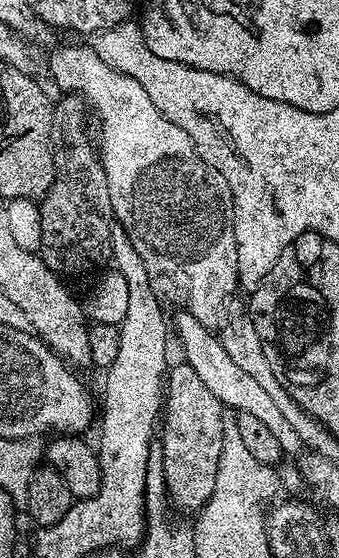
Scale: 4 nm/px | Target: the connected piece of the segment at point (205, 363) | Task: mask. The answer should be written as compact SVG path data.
M179 309L173 315L173 331L179 334L179 343L183 346L182 358L193 369L193 373L197 373L197 377L201 377L201 381L205 381L205 385L209 385L209 391L213 393L220 401L223 402L224 408L230 409L232 412L238 413L253 413L253 417L258 417L269 429L269 433L273 433L273 437L277 437L277 445L281 445L284 456L298 457L304 454L305 448L301 437L297 437L297 432L291 426L289 421L281 413L281 409L273 401L273 397L269 397L269 393L265 393L265 389L261 389L261 384L253 377L249 377L249 373L245 373L229 358L229 353L225 353L225 349L221 345L218 334L213 330L210 331L210 326L204 325L200 319L193 317L193 313Z

